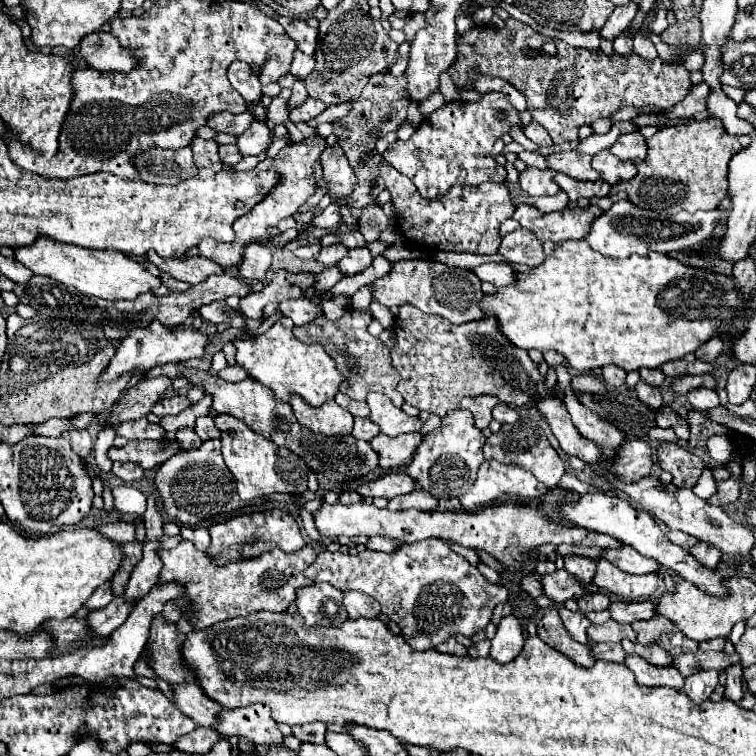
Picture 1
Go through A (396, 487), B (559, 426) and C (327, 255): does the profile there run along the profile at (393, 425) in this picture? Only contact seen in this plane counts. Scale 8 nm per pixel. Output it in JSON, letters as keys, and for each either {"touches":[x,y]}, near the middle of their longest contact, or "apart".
{"A":"apart","B":"apart","C":"apart"}

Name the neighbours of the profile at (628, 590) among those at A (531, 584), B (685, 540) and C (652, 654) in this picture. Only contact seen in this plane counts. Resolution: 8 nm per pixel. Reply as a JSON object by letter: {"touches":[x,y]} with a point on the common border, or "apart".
{"A":"apart","B":"apart","C":"apart"}

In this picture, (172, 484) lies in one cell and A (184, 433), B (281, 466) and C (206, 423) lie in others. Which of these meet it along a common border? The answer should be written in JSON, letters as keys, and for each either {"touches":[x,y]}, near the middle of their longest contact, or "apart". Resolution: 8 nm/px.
{"A":{"touches":[193,449]},"B":{"touches":[229,470]},"C":{"touches":[211,439]}}

